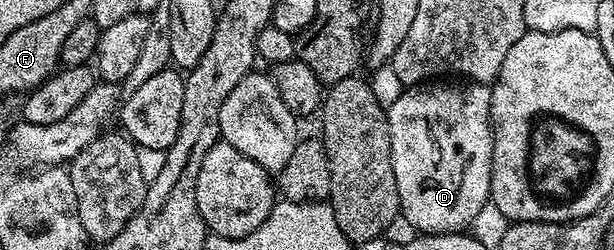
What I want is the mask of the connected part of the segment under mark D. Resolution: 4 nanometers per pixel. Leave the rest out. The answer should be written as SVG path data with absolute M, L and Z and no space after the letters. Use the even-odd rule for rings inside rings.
M422 83L416 87L406 88L405 92L399 95L399 99L395 99L395 103L391 103L387 107L389 114L389 130L391 131L391 167L395 167L395 187L399 191L399 199L401 200L400 216L411 219L411 223L415 223L418 234L435 234L435 233L465 233L470 228L475 219L475 215L479 215L479 211L483 211L485 205L490 204L491 198L489 188L491 187L491 171L493 170L493 120L491 119L491 95L492 88L485 83L461 83L465 85L437 85L441 83Z

